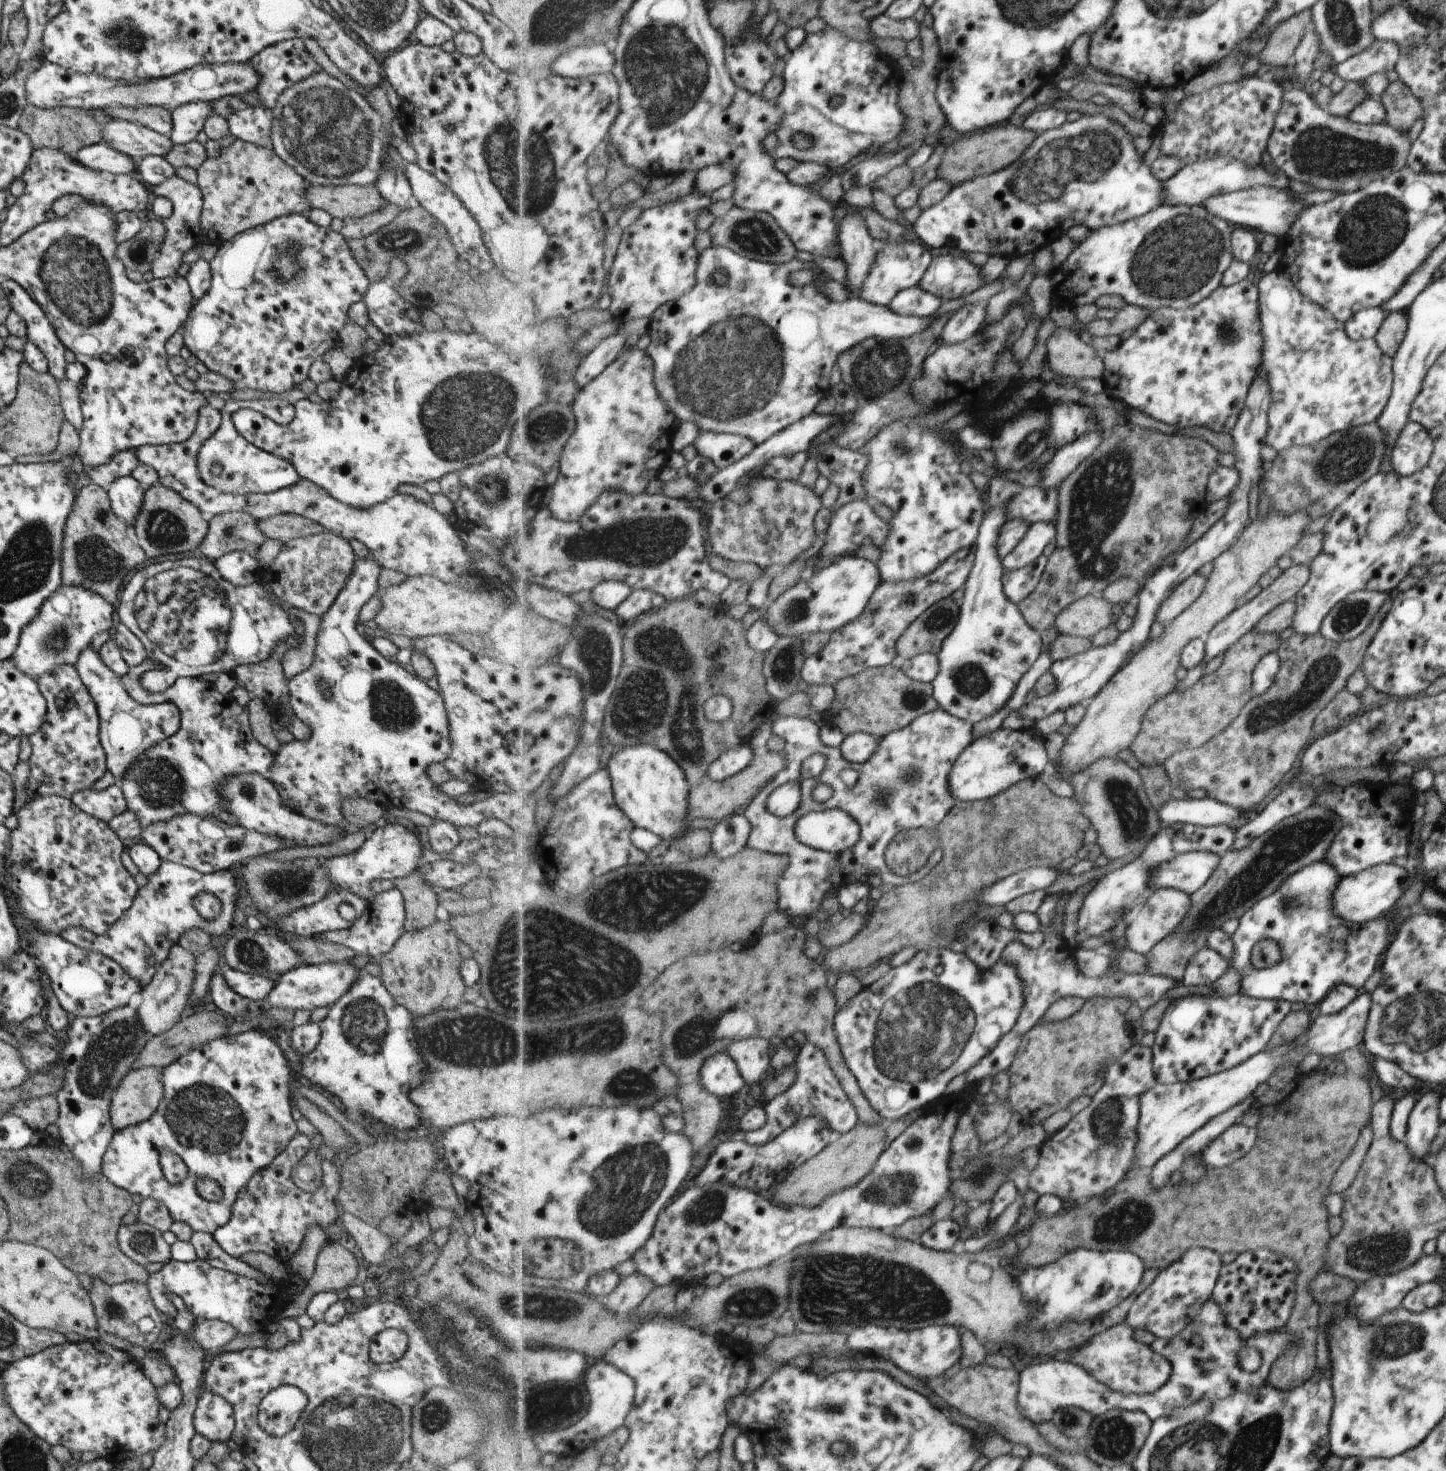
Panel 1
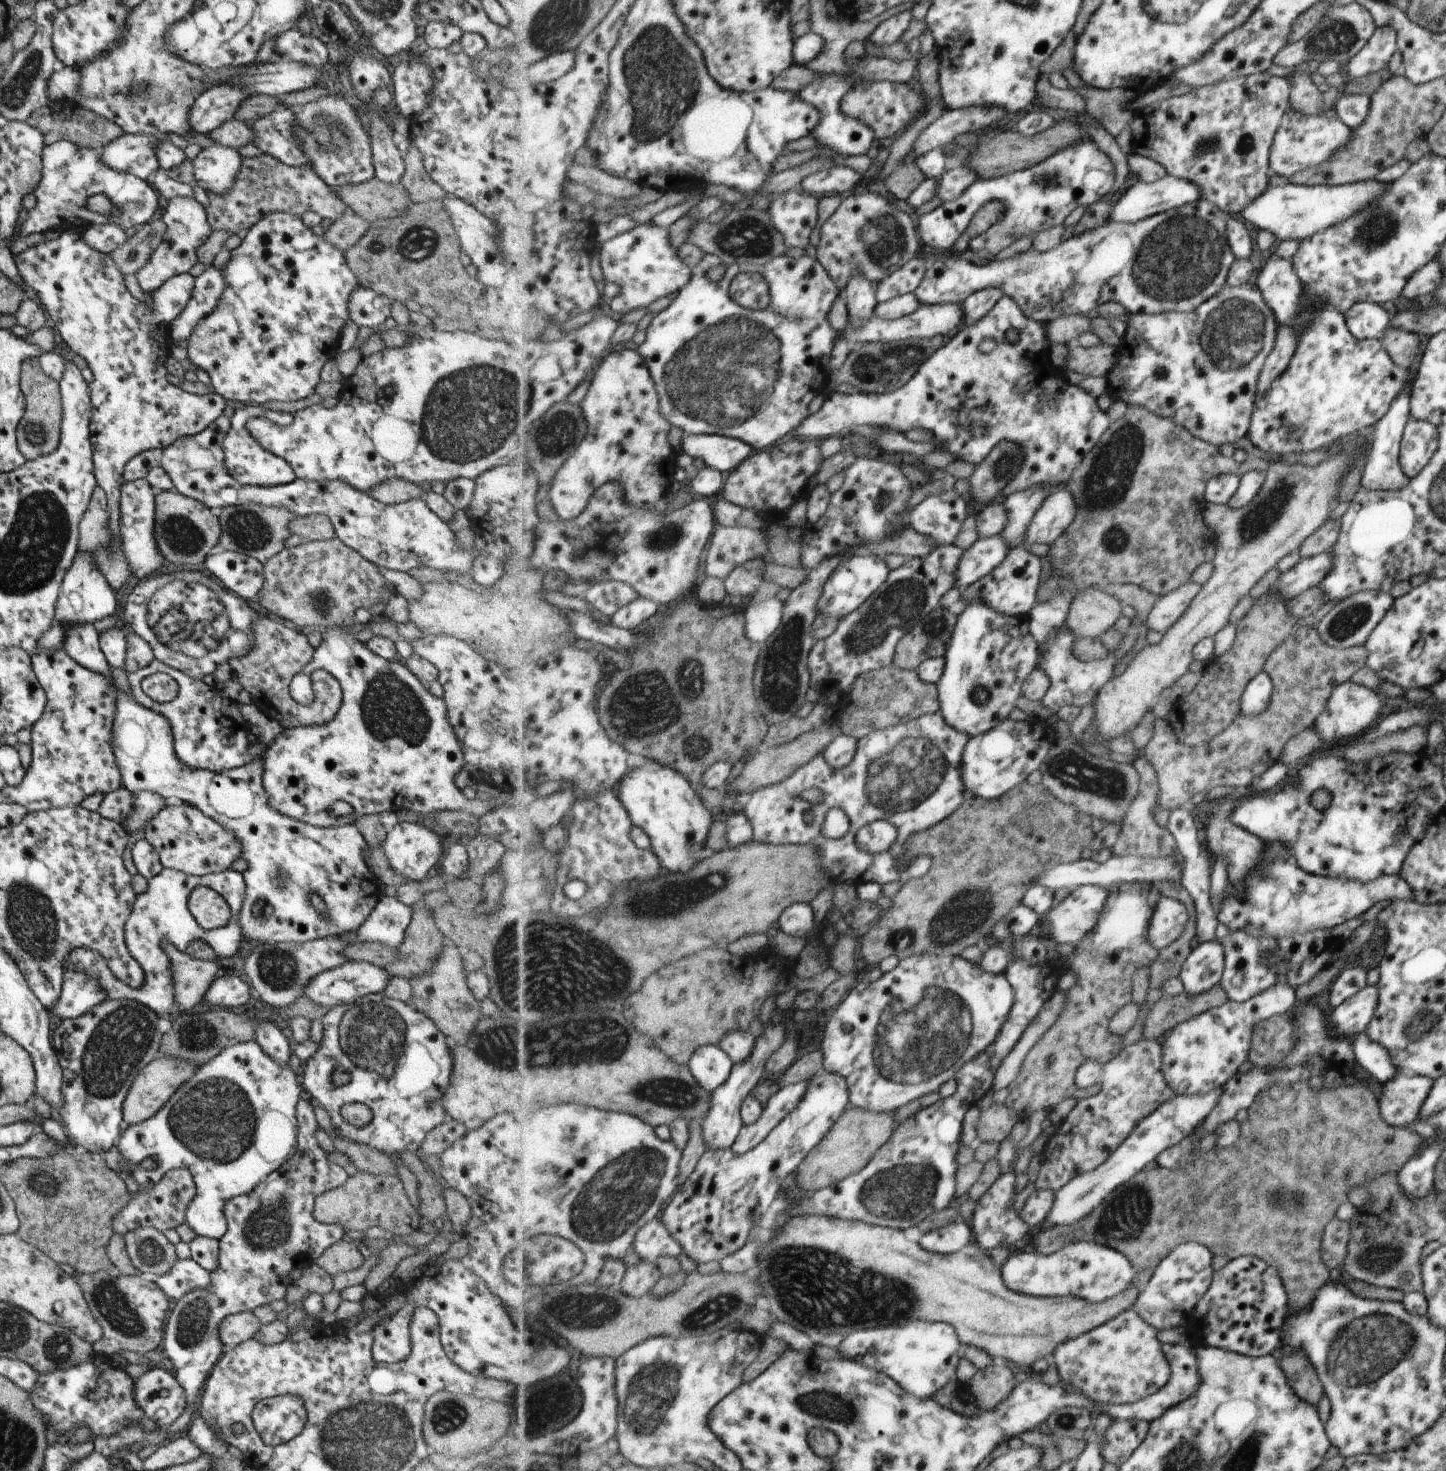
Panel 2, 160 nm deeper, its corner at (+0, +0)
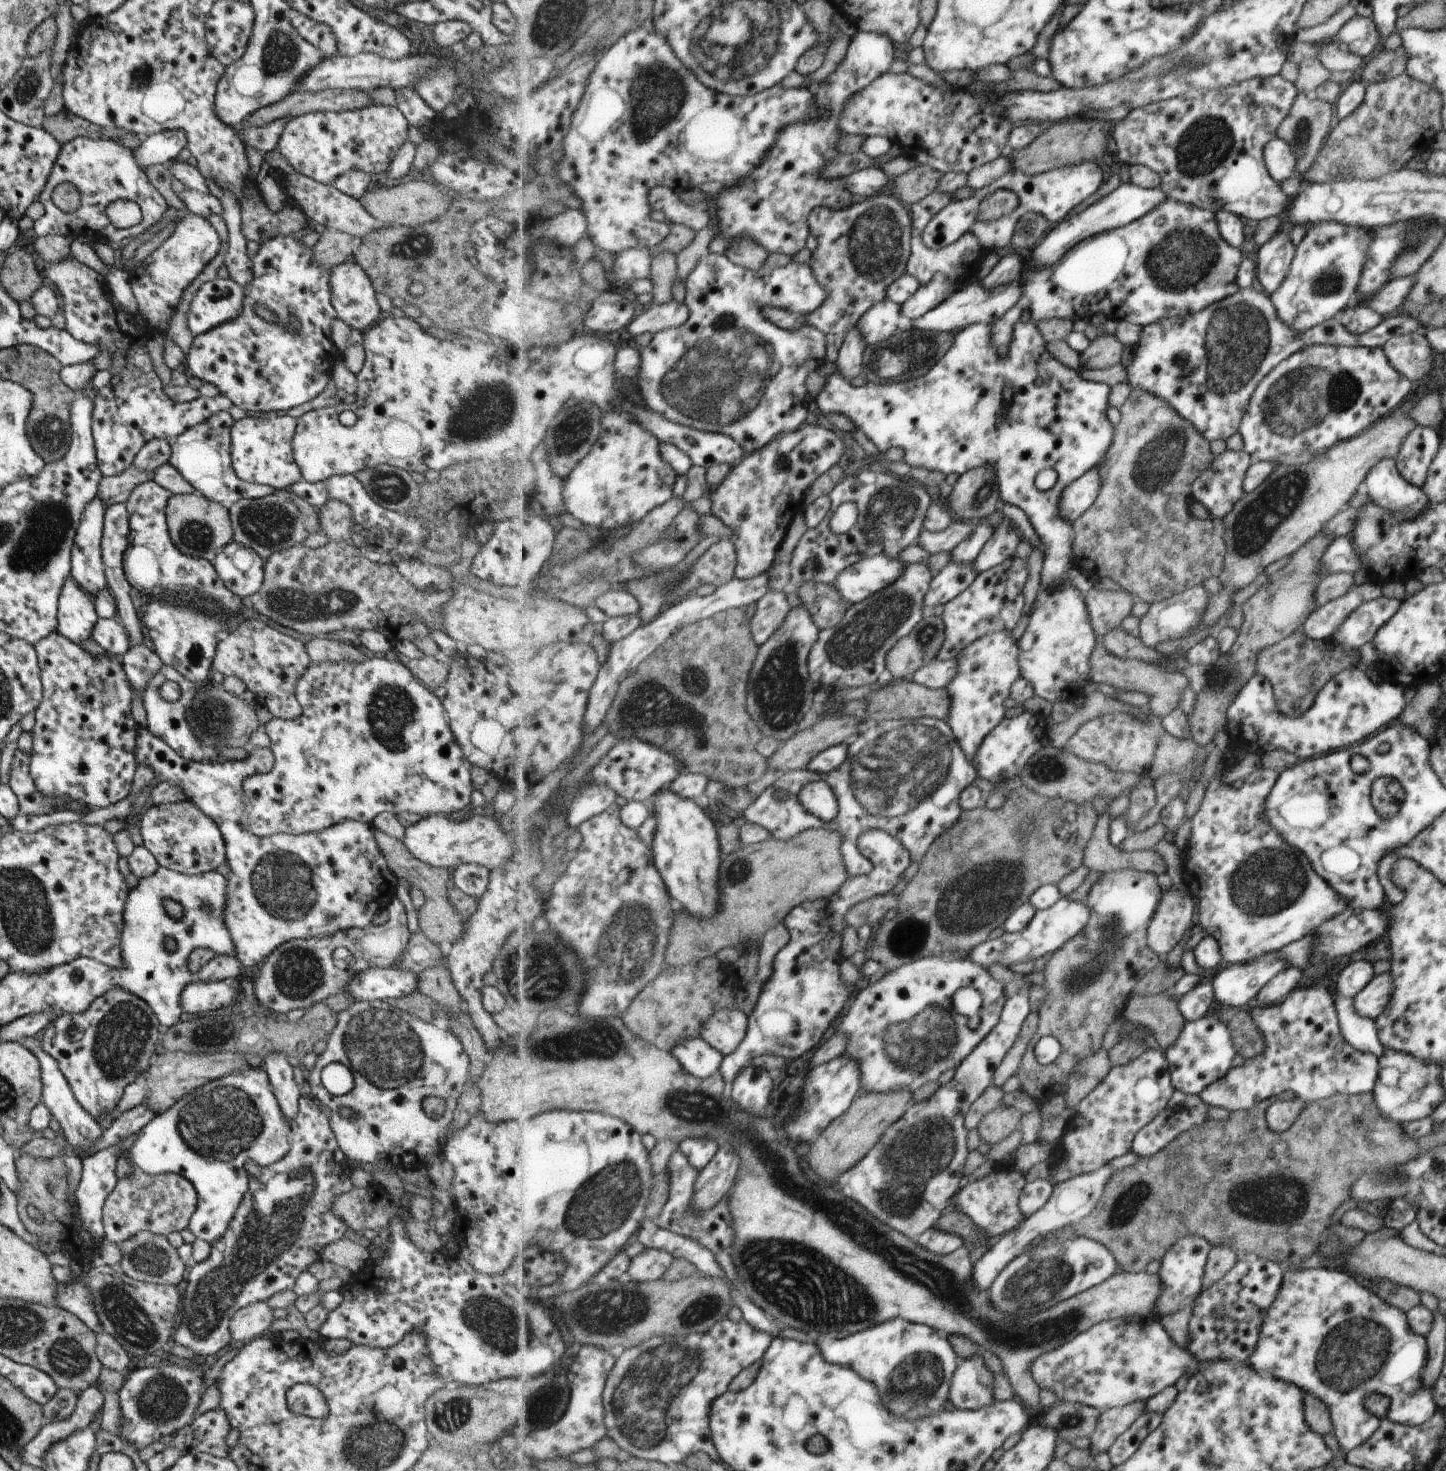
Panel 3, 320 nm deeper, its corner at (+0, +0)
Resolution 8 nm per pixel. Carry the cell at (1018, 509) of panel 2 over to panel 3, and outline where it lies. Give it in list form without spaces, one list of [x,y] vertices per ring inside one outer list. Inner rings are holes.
[[[1003,516],[1007,526],[1002,526],[995,531],[995,534],[988,540],[983,547],[981,554],[975,559],[974,567],[978,573],[991,570],[993,567],[1003,564],[1008,558],[1013,556],[1013,552],[1017,550],[1021,538],[1019,534],[1013,534],[1011,520]]]

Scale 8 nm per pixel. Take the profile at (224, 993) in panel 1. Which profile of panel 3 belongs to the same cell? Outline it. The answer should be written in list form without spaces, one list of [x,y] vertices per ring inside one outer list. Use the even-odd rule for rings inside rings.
[[[275,1052],[262,1059],[262,1069],[266,1072],[271,1092],[283,1118],[290,1126],[292,1118],[297,1114],[300,1097],[299,1087],[293,1080],[292,1067],[288,1064],[287,1058]]]

